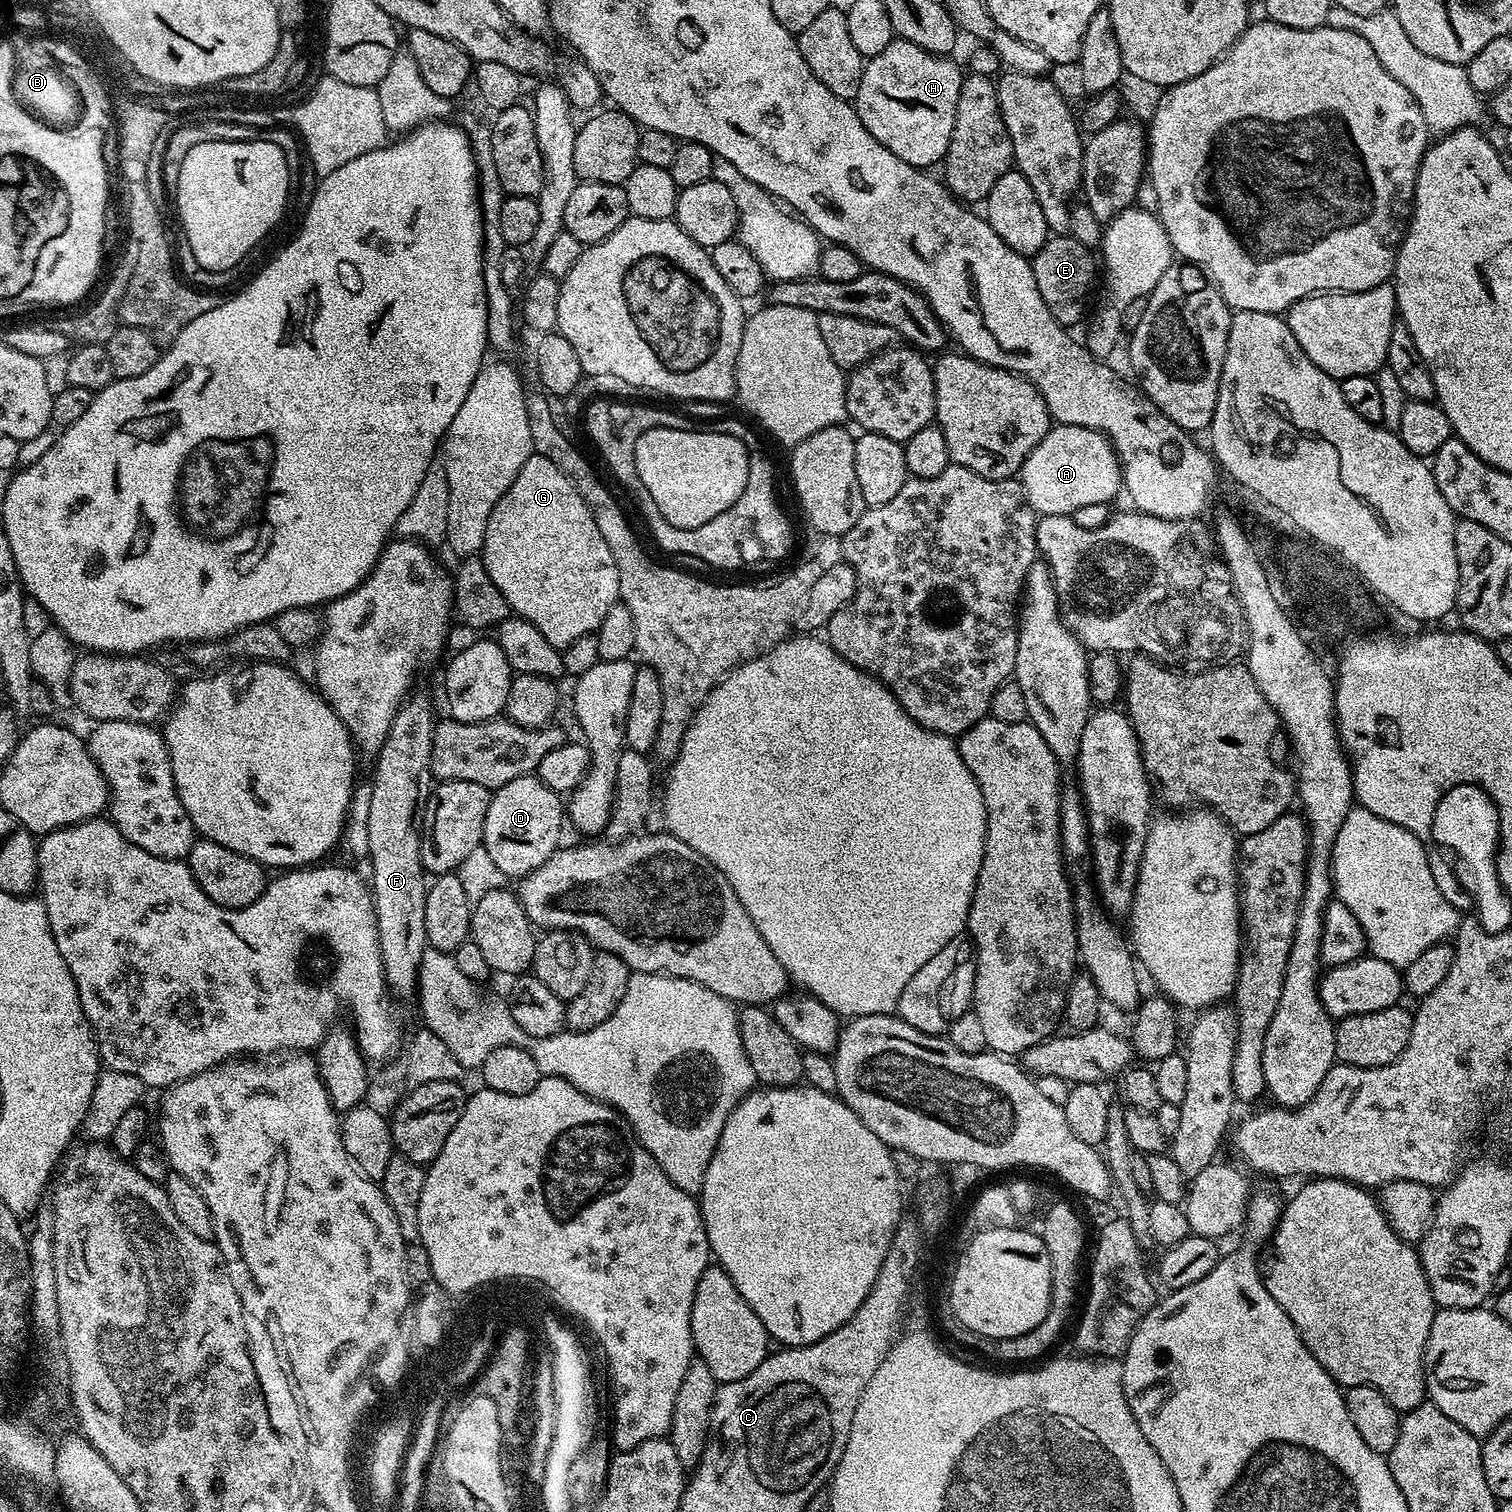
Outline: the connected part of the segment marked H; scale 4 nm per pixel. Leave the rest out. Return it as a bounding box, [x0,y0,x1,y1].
[854,38,964,170]

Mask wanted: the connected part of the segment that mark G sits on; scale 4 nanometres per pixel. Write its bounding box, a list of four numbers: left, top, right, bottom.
[482,454,620,650]

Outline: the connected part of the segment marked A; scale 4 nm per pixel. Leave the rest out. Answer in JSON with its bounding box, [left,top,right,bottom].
[1018,424,1122,516]

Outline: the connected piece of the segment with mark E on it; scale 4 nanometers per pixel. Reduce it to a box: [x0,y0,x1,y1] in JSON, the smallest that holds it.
[1031,234,1098,325]

